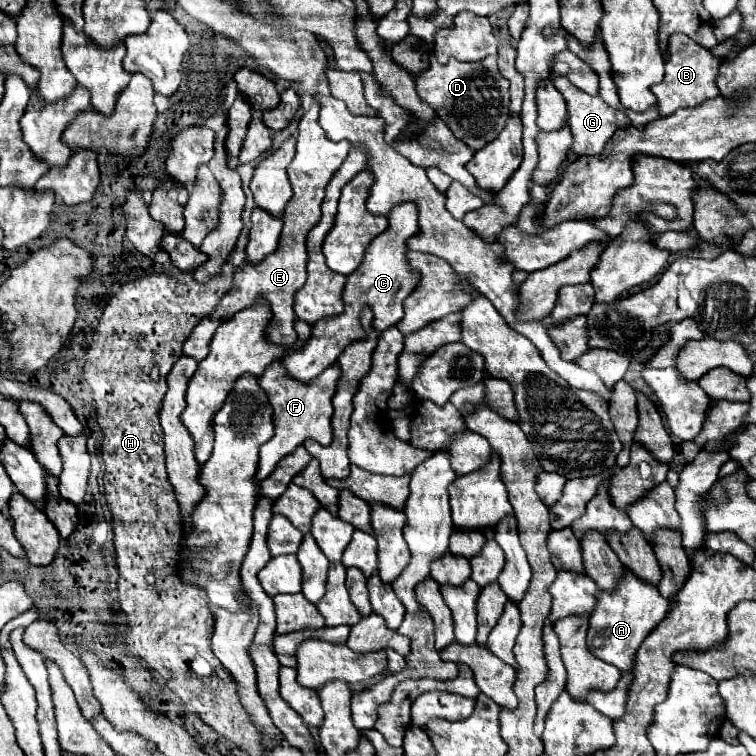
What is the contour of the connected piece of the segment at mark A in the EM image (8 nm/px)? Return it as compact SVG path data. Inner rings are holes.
M628 573L628 577L624 577L616 593L602 591L598 597L596 609L590 617L590 629L588 629L590 653L618 667L622 673L630 673L634 669L634 657L638 647L648 637L648 633L666 617L668 607L670 601L660 597L656 587L644 585L644 581L636 581L636 577Z

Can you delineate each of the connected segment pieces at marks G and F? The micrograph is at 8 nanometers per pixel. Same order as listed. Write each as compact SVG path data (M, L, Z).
M554 77L552 79L554 87L564 95L566 99L566 107L568 107L568 127L572 129L572 151L574 155L596 155L600 153L600 149L604 149L606 141L614 135L616 129L624 127L630 123L630 119L626 117L626 113L620 113L620 109L610 107L602 97L598 95L588 95L580 89L576 89L568 77Z
M276 361L272 367L264 371L264 377L258 379L260 387L268 395L268 403L272 407L272 421L274 421L274 437L260 447L260 461L258 461L258 471L256 471L256 485L264 481L276 465L290 455L298 445L302 445L306 439L314 439L320 445L328 445L332 441L332 427L330 427L330 417L332 417L332 395L336 391L336 381L340 377L338 365L332 365L328 371L320 373L312 385L296 385L296 381L284 381L280 377L280 361Z

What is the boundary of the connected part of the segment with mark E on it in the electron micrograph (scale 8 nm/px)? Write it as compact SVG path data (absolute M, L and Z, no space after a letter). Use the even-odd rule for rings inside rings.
M314 101L312 107L302 115L302 119L298 123L296 155L294 155L292 163L288 165L288 179L294 189L294 195L282 213L284 227L282 227L282 233L278 239L276 253L272 253L272 257L266 257L264 261L260 261L260 265L244 263L244 265L240 265L240 269L236 269L234 287L222 297L216 311L210 313L208 317L204 317L200 321L200 325L196 325L192 335L184 341L184 355L190 355L190 357L196 357L198 361L202 361L208 355L208 345L210 345L210 339L214 337L218 325L222 321L228 321L230 317L234 317L238 311L252 307L258 301L266 301L272 309L272 319L264 331L266 341L282 345L284 349L294 347L294 343L298 341L298 333L294 329L294 319L296 319L294 295L298 289L304 287L304 281L306 281L306 261L308 261L306 235L320 219L320 203L324 199L324 187L328 185L334 171L344 163L348 151L350 151L348 143L342 143L342 141L332 143L326 139L324 129L318 125L318 105Z

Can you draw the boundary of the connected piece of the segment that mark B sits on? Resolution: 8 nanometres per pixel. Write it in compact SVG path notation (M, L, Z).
M682 33L672 35L670 43L668 43L666 75L664 75L662 83L652 87L652 93L658 99L660 117L668 117L680 107L696 107L696 105L704 103L706 99L712 99L712 97L720 95L718 89L716 89L716 83L714 83L718 65L720 65L720 59L712 57L708 49L696 45L690 37L684 37Z

